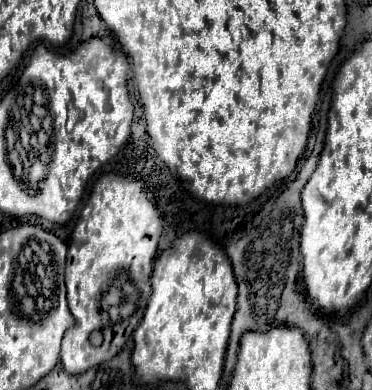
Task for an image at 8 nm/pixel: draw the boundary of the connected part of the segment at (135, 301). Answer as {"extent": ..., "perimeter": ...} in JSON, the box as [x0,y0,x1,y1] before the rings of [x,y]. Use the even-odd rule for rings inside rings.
{"extent":[61,174,163,374],"perimeter":[[[105,174],[95,182],[95,186],[87,196],[85,206],[81,208],[79,220],[73,230],[73,240],[69,240],[69,252],[67,252],[65,286],[67,286],[67,302],[75,318],[75,326],[65,332],[61,344],[61,364],[65,372],[83,374],[89,368],[93,368],[93,364],[101,364],[101,360],[111,360],[125,346],[133,330],[139,326],[151,294],[149,278],[151,278],[161,230],[163,226],[155,206],[147,200],[145,192],[135,180],[129,180],[121,174]],[[95,330],[103,332],[101,346],[93,346],[89,340]]]}

